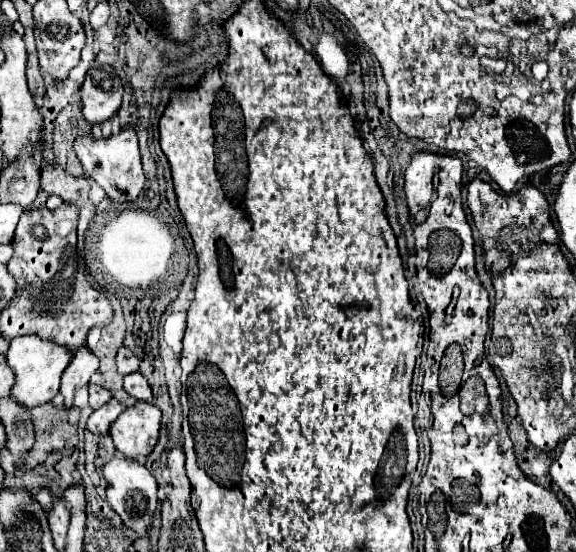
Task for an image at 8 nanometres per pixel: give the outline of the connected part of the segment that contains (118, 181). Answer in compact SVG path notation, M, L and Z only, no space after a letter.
M124 127L118 135L112 135L108 139L94 139L92 135L76 137L74 149L84 167L86 177L94 179L114 203L130 203L140 195L144 187L144 171L140 163L138 139L132 127Z

